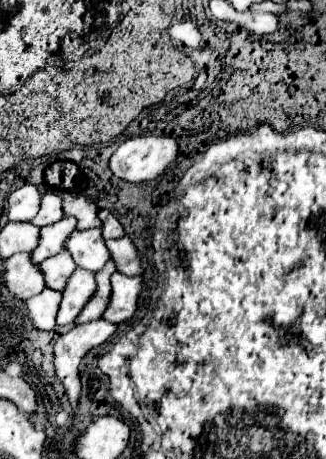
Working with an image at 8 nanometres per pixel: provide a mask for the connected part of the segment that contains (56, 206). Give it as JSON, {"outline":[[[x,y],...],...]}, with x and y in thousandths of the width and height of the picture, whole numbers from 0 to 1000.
{"outline":[[[144,416],[132,425],[132,438],[126,438],[126,451],[120,451],[120,464],[95,477],[101,490],[113,495],[138,495],[138,490],[156,490],[169,481],[193,477],[193,460],[187,460],[187,425],[175,416]]]}

